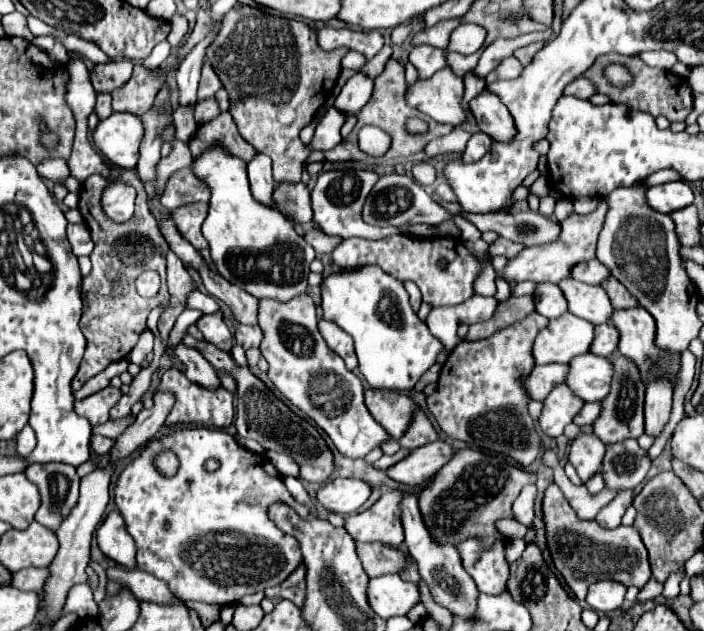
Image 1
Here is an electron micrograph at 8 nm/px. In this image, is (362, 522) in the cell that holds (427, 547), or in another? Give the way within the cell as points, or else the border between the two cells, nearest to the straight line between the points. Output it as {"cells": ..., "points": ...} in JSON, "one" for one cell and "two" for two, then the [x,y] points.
{"cells":"two","points":[[404,547],[405,533],[402,527],[401,504],[404,500],[404,497],[410,495],[417,496]]}

